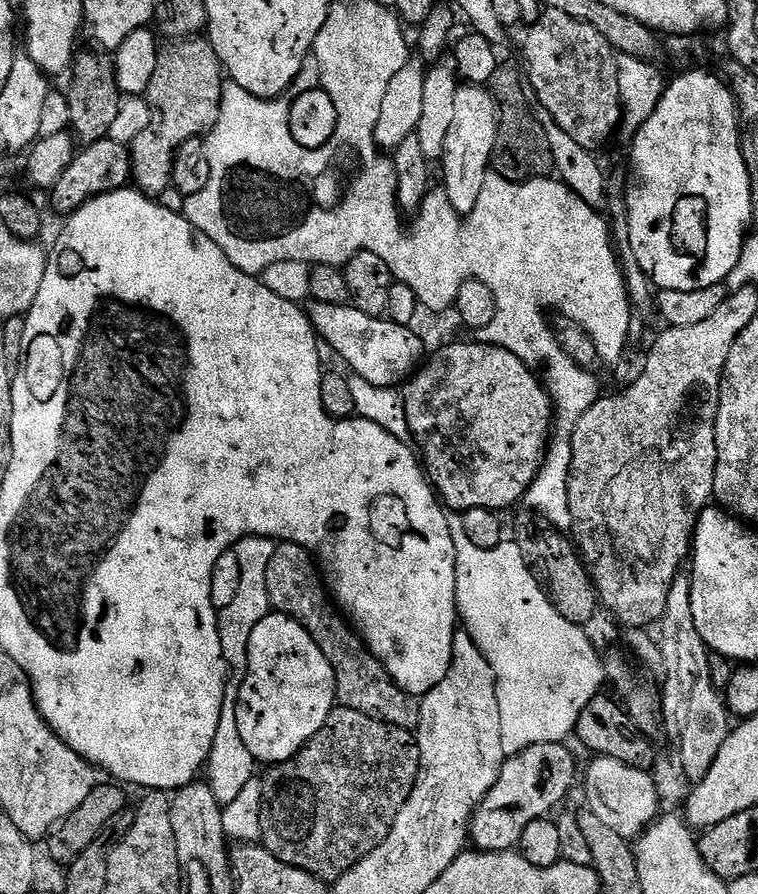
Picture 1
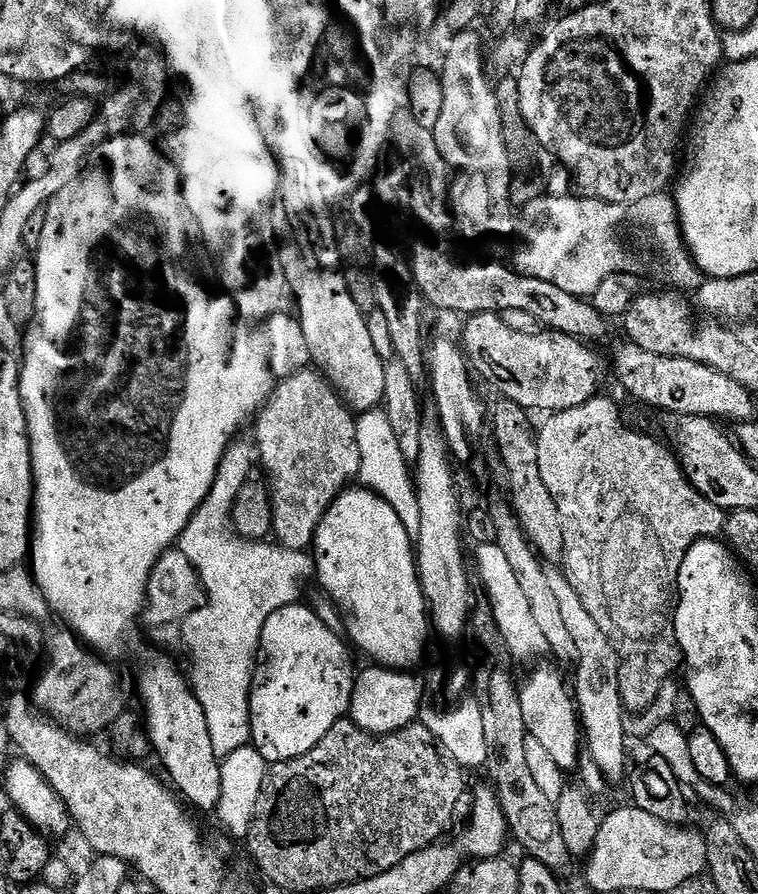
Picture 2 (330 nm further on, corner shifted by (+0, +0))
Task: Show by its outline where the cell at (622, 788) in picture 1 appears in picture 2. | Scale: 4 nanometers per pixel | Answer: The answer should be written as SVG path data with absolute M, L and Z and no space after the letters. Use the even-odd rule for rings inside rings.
M540 670L534 673L525 685L521 685L520 701L528 734L538 739L560 769L565 772L570 772L571 769L573 771L580 761L578 750L582 748L582 726L575 701L569 689L567 692L563 680L550 670Z

